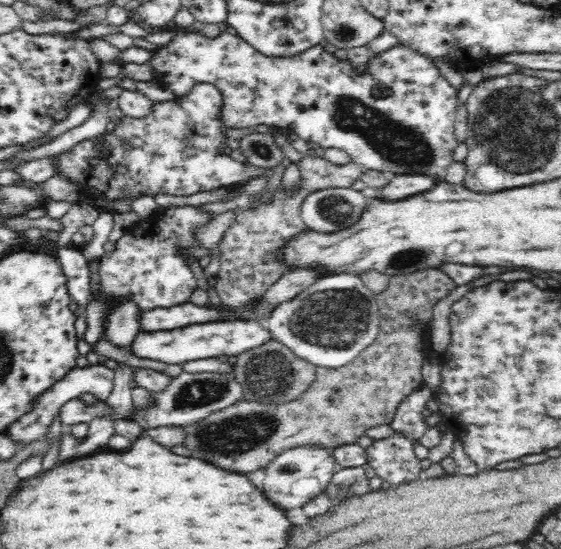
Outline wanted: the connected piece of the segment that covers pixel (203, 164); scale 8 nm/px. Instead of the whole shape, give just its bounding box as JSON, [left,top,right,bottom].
[57,83,266,202]

